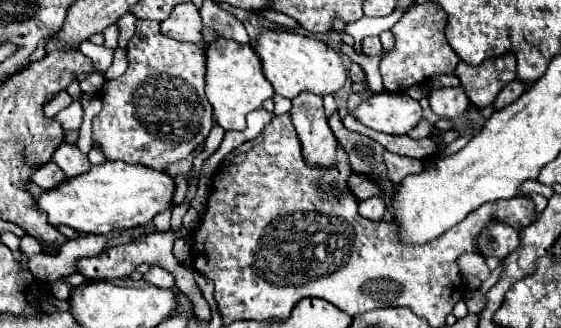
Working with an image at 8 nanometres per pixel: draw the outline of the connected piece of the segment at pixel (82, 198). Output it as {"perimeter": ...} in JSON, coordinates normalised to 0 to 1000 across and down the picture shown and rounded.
{"perimeter":[[[189,491],[168,503],[157,527],[114,552],[100,576],[78,582],[64,625],[86,655],[93,686],[121,686],[146,710],[189,716],[210,698],[235,698],[275,668],[275,655],[310,625],[314,564],[296,521],[260,515],[260,503],[235,503],[217,491]]]}

